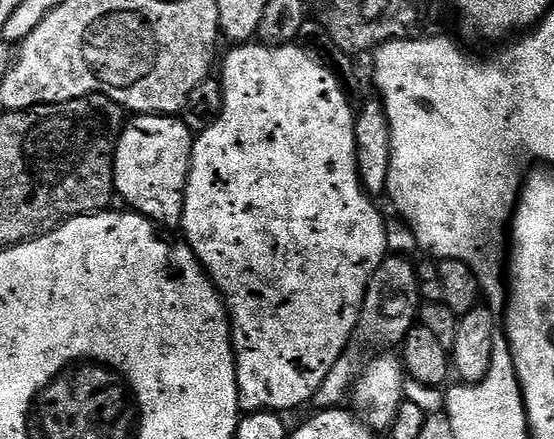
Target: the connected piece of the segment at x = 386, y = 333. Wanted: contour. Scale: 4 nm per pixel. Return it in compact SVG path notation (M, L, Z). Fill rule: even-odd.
M386 255L381 265L371 274L361 307L360 335L365 335L369 344L393 344L399 346L405 340L407 330L419 320L419 293L417 269L414 261L401 256Z

